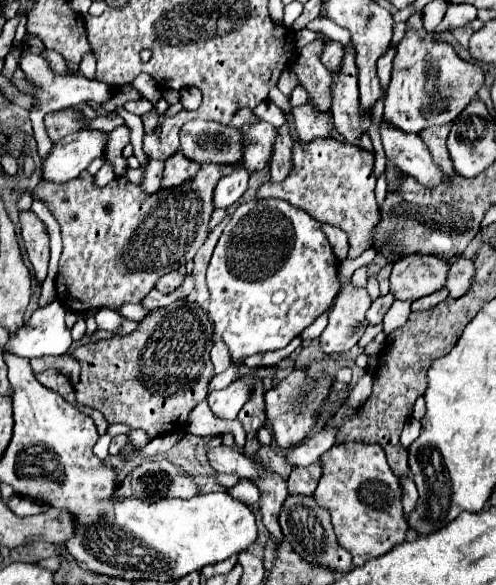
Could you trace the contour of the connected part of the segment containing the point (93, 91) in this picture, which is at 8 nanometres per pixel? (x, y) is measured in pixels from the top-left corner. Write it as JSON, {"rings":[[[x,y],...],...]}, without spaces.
{"rings":[[[25,52],[22,55],[20,61],[20,68],[27,74],[27,78],[37,86],[37,92],[35,92],[35,98],[37,98],[37,106],[31,110],[31,122],[33,122],[33,138],[37,142],[37,150],[39,150],[39,158],[41,162],[47,158],[53,142],[49,140],[47,132],[45,132],[45,126],[43,126],[43,116],[49,114],[49,112],[55,112],[55,110],[63,110],[63,108],[69,108],[69,106],[79,106],[81,102],[97,102],[97,104],[103,104],[107,102],[109,98],[113,98],[117,94],[117,88],[105,84],[105,82],[99,82],[99,80],[89,80],[81,74],[75,74],[75,76],[69,76],[69,74],[63,74],[63,76],[57,76],[51,72],[51,68],[47,68],[47,62],[43,56],[39,54],[31,54],[31,52]]]}

